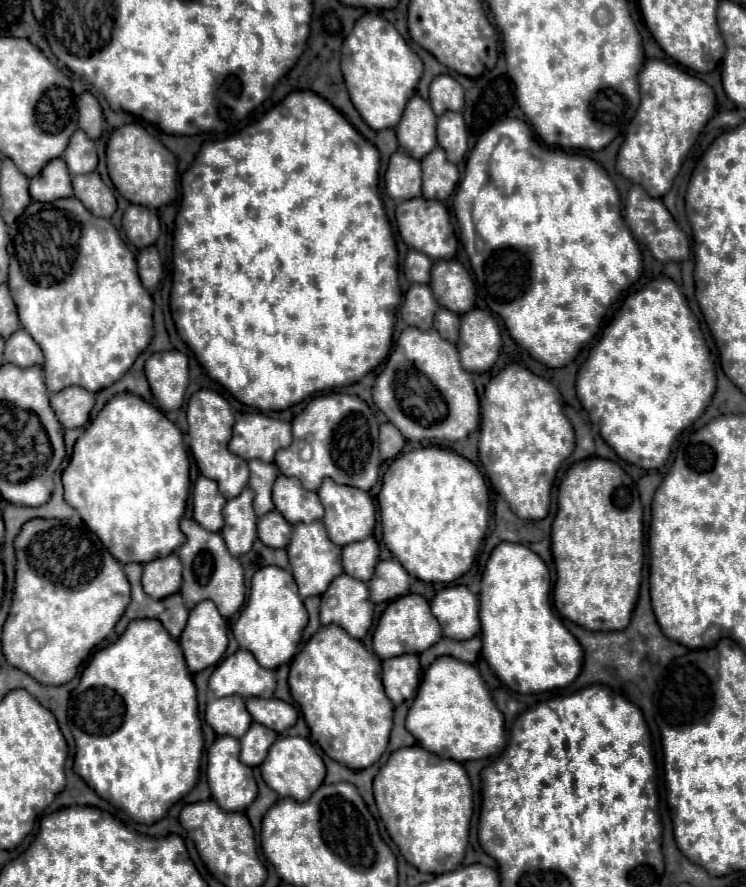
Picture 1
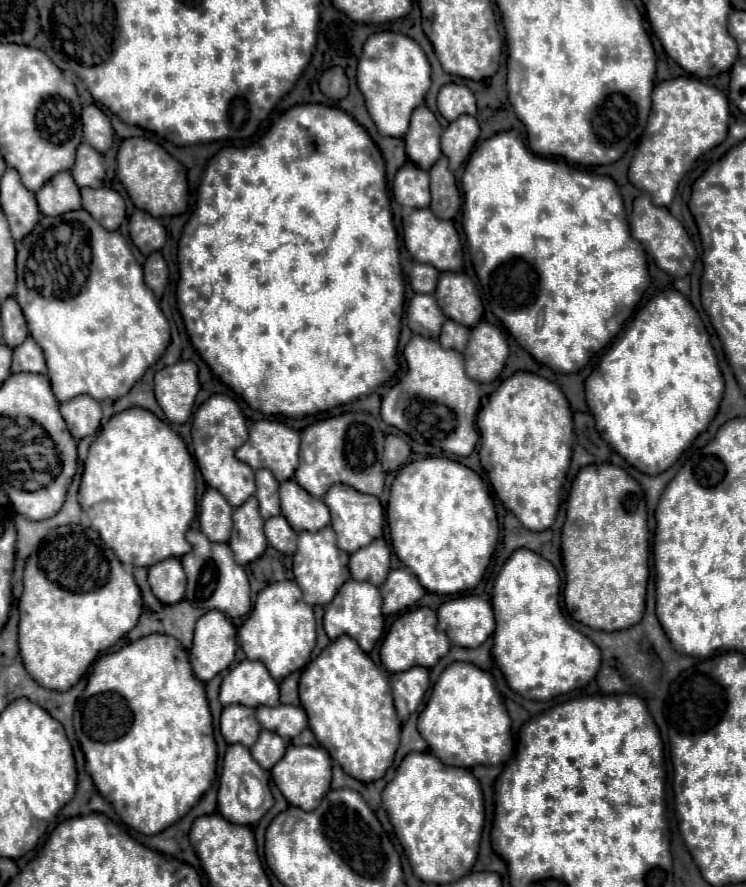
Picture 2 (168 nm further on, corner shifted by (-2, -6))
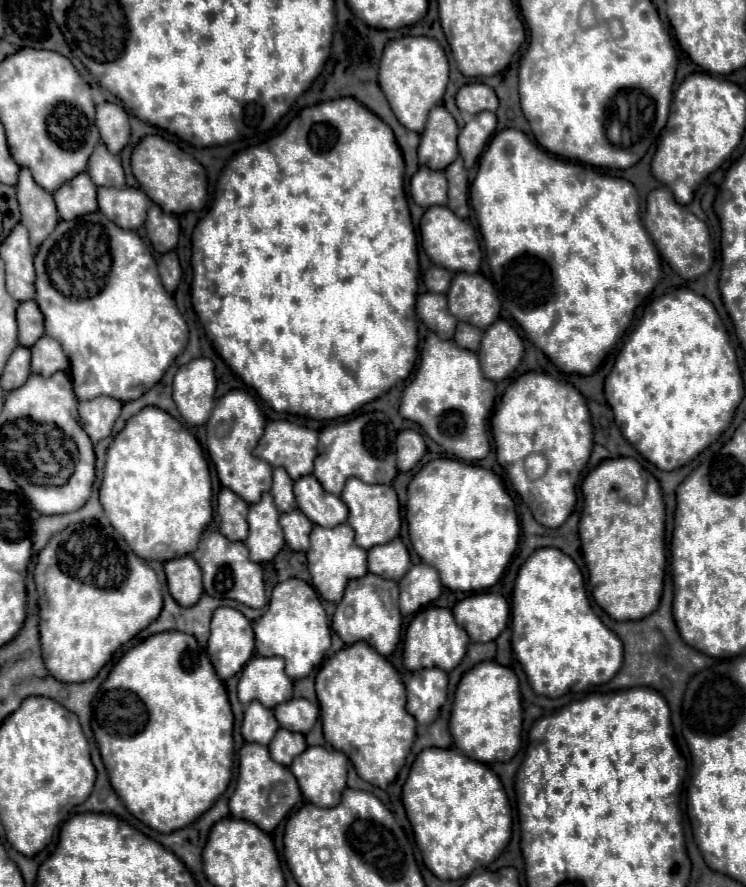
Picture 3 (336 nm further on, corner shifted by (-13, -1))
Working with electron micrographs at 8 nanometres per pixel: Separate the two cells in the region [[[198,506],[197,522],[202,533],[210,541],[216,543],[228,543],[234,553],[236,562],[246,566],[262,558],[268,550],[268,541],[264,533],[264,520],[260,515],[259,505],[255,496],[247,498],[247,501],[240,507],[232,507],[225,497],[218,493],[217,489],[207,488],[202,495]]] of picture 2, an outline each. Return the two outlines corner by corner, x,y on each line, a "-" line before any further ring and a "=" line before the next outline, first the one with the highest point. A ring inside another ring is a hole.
207,488
198,506
197,522
210,541
228,543
233,528
234,507
217,489
=
255,496
247,498
243,505
234,508
232,523
228,545
236,562
246,566
262,558
269,546
264,533
264,520

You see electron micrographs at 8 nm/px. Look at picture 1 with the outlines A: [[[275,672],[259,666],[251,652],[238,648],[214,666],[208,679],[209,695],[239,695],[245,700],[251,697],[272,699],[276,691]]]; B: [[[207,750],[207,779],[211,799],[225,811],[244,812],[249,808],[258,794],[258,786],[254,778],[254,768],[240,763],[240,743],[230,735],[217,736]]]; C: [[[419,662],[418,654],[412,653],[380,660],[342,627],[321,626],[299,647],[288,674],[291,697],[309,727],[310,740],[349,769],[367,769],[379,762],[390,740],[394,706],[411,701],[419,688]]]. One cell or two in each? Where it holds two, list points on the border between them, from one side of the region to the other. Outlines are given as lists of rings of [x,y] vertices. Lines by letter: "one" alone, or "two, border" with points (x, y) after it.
A: one
B: one
C: two, border (382, 660), (382, 686), (386, 697), (393, 706)

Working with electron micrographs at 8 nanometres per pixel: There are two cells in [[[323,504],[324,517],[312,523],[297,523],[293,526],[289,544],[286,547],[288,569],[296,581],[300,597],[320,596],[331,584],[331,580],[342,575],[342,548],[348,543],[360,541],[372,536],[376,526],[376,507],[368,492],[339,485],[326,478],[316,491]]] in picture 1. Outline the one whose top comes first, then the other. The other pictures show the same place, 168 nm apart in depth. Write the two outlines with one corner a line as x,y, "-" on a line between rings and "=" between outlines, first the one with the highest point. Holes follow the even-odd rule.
329,478
321,482
316,492
320,503
323,504
324,517
322,518
322,523
326,527
326,533
331,542
343,548
348,543
367,539
367,537
372,536
378,513
371,498
367,494
368,492
348,485
339,485
=
322,520
312,523
297,523
293,526
289,544
286,547
288,569
296,581
300,597
320,596
331,584
331,580
342,575
342,548
331,542

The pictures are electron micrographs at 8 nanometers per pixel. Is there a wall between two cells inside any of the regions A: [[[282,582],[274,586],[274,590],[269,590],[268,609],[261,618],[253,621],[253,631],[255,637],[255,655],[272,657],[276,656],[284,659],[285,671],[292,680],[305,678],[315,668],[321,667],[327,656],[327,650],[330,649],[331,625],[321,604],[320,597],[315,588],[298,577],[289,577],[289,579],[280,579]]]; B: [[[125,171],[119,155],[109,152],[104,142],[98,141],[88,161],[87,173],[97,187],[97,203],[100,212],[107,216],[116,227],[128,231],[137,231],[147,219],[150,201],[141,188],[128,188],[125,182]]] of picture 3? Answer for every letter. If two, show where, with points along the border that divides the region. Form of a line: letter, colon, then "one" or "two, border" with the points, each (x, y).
A: one
B: two, border (97, 187), (112, 186), (126, 187)

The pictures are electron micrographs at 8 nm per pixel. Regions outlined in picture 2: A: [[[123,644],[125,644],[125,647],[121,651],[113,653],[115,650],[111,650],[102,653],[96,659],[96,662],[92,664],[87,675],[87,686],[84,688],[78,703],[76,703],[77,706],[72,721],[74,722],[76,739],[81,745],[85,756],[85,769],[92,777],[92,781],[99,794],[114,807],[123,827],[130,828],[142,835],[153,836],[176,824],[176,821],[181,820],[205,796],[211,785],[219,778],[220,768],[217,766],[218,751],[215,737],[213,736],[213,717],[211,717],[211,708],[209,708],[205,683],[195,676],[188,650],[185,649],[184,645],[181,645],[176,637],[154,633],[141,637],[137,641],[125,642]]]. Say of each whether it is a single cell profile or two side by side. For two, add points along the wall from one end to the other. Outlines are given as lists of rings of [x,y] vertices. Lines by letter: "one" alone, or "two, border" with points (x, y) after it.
A: one

